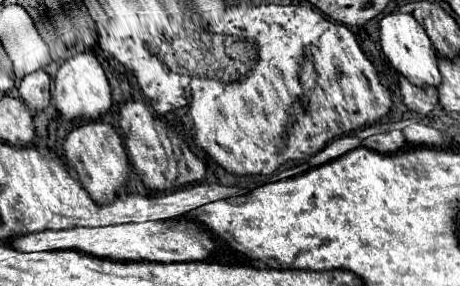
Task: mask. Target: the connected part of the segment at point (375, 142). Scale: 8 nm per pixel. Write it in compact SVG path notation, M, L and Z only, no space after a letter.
M389 131L389 133L379 133L373 137L367 137L363 141L365 147L375 149L379 153L395 153L399 149L407 147L407 141L403 137L403 131Z

